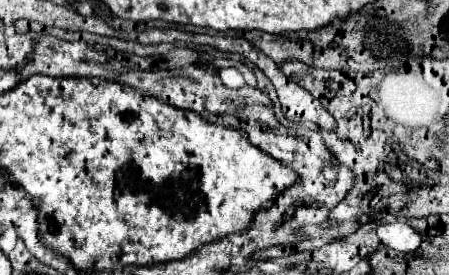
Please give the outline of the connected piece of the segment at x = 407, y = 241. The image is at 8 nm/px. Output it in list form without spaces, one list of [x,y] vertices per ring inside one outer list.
[[[389,222],[377,228],[379,240],[399,252],[413,252],[421,244],[421,234],[403,222]]]

